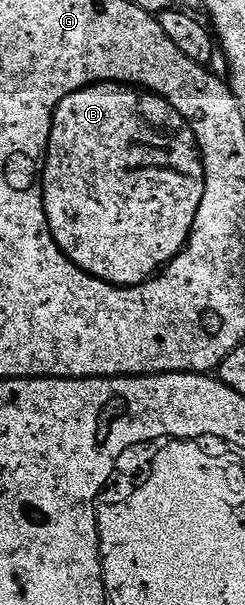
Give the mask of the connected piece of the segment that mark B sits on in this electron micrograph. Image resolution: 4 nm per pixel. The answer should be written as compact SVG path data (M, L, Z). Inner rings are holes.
M116 82L111 84L93 84L90 88L84 88L80 94L67 94L67 98L63 98L63 102L59 102L59 106L53 115L53 125L51 126L51 138L49 139L49 154L45 162L45 171L43 173L43 195L45 198L45 217L49 223L48 229L50 236L53 237L53 243L69 257L69 260L77 265L87 276L92 276L95 280L104 280L110 286L133 286L129 284L144 285L146 281L154 275L152 274L156 268L164 269L166 265L177 259L181 255L186 244L189 243L189 236L193 232L193 223L195 218L193 212L197 212L197 200L201 200L201 168L197 168L197 156L193 156L193 140L189 140L189 132L185 132L185 124L169 124L169 120L177 120L177 116L173 116L173 112L169 112L169 108L165 108L165 104L161 104L161 100L149 100L149 96L133 96L133 92L126 90L125 85ZM165 231L166 236L149 236L152 232Z

